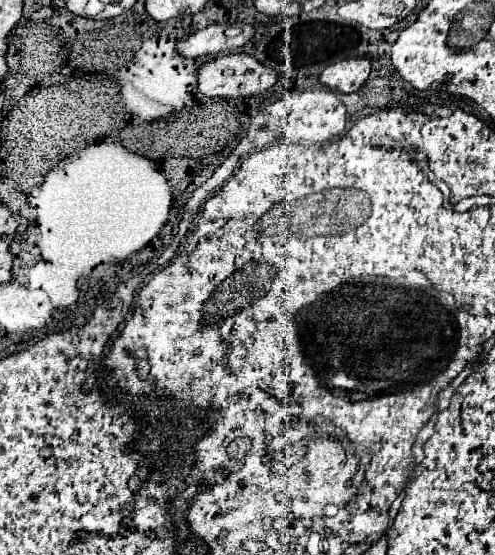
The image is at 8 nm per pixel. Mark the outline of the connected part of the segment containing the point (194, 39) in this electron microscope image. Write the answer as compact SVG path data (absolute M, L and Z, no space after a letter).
M212 24L204 30L194 32L186 40L178 44L178 52L182 56L218 56L218 54L228 54L232 50L242 48L246 42L252 40L254 36L254 26L252 24L242 24L242 34L228 38L226 36L226 24Z

